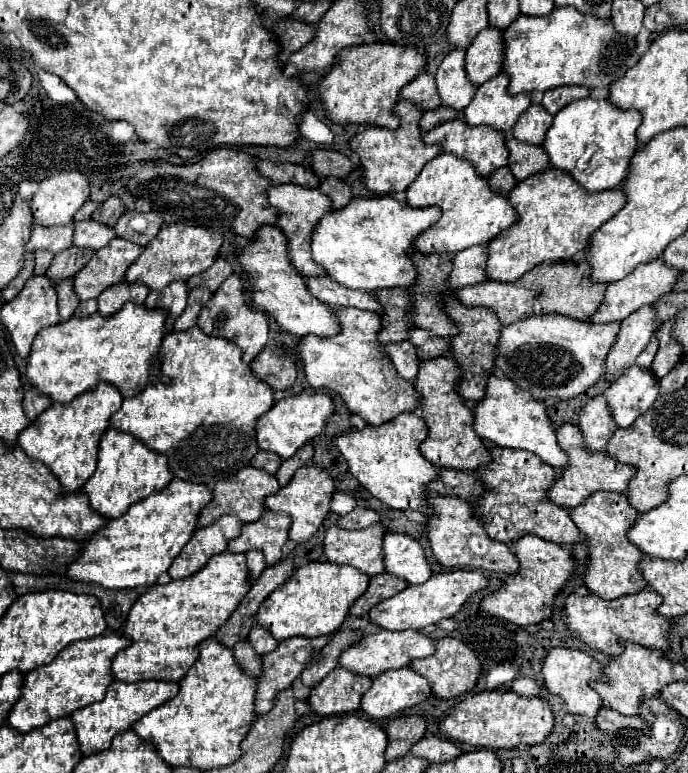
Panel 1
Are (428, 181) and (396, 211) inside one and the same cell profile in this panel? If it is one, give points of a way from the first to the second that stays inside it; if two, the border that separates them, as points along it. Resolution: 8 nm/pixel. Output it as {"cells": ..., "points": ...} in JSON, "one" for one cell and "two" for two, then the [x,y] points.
{"cells":"two","points":[[406,202],[409,206],[419,208],[438,206],[442,212],[441,219],[438,222],[423,230],[415,238],[414,251]]}

